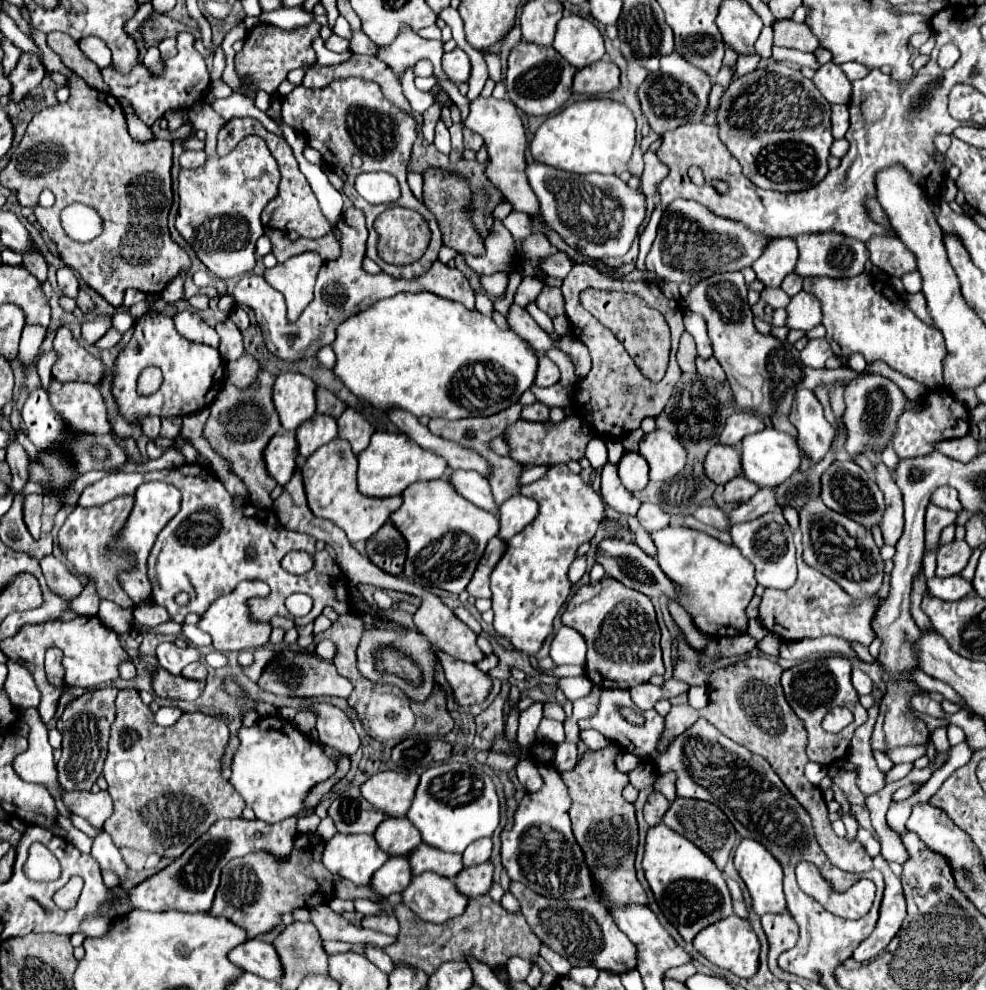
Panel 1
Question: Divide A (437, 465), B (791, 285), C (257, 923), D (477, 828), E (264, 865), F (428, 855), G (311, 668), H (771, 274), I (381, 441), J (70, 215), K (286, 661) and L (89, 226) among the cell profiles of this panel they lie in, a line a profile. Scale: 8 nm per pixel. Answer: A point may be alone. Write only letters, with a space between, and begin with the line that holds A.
A I
B
C E
D
F
G K
H
J L

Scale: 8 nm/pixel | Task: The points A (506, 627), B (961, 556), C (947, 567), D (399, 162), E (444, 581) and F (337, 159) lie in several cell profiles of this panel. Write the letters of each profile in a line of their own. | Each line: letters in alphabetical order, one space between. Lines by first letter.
A
B C
D F
E

